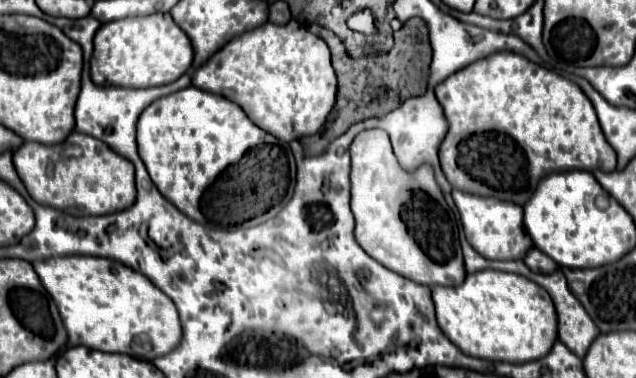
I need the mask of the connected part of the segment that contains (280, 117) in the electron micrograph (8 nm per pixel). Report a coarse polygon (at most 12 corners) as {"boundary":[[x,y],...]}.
{"boundary":[[268,21],[192,85],[286,143],[336,101],[328,45]]}

